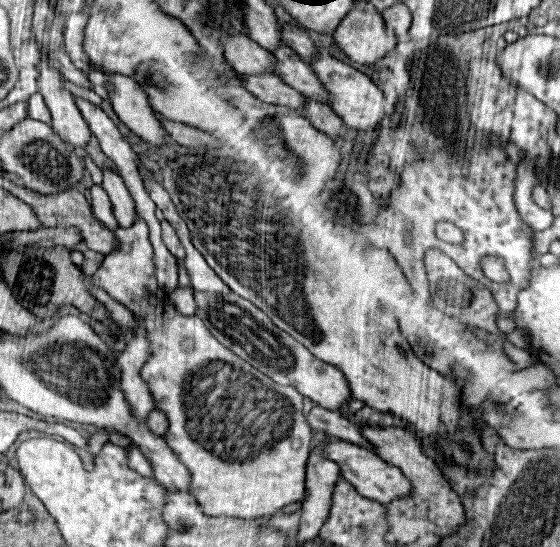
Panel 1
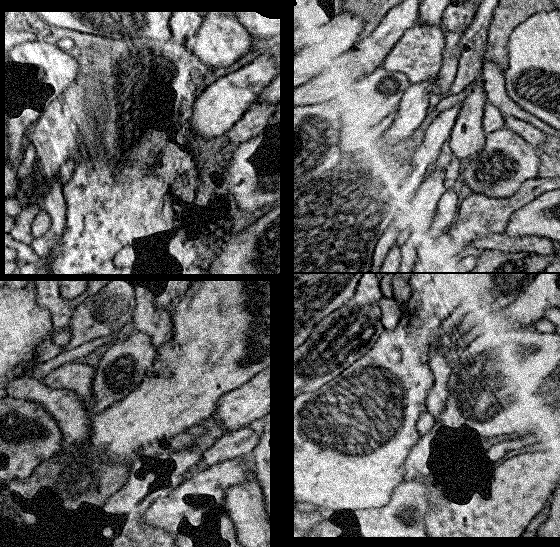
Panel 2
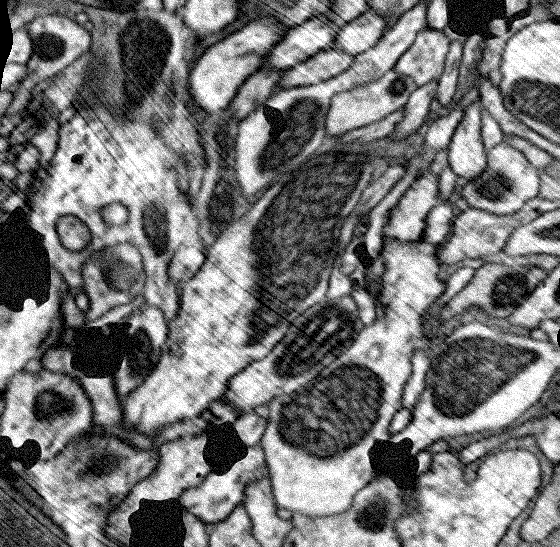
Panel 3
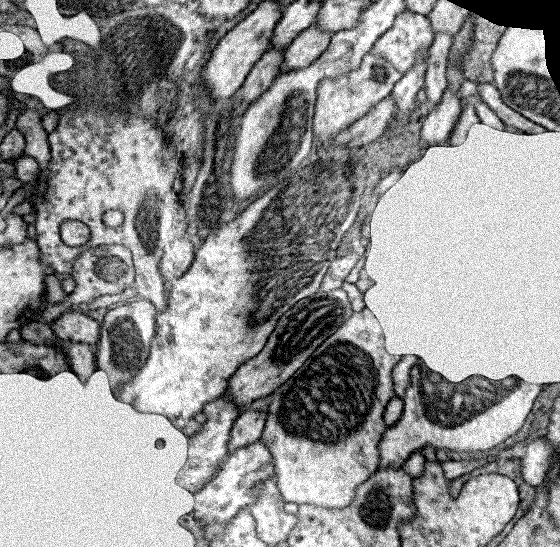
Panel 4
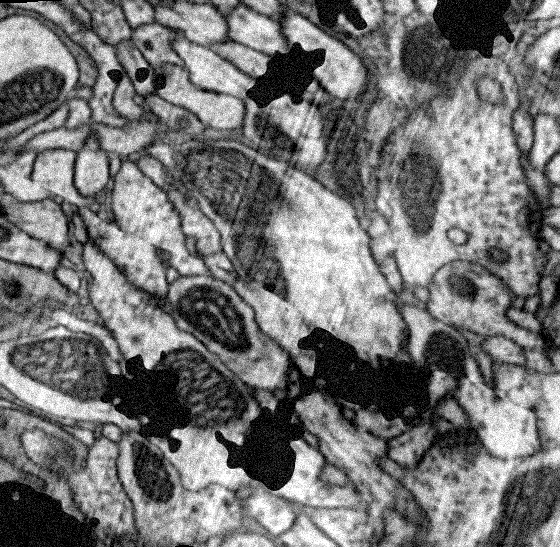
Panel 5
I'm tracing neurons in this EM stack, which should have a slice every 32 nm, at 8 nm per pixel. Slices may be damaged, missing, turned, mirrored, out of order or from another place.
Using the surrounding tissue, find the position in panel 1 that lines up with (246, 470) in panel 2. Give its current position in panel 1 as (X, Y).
(318, 448)

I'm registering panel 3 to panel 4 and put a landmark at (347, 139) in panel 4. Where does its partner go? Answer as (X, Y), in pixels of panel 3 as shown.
(362, 133)

